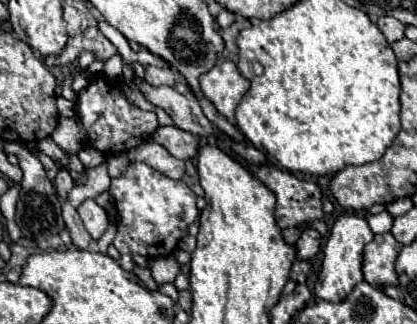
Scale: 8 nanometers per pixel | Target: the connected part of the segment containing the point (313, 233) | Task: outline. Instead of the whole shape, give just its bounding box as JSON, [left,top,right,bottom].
[296,227,322,259]

